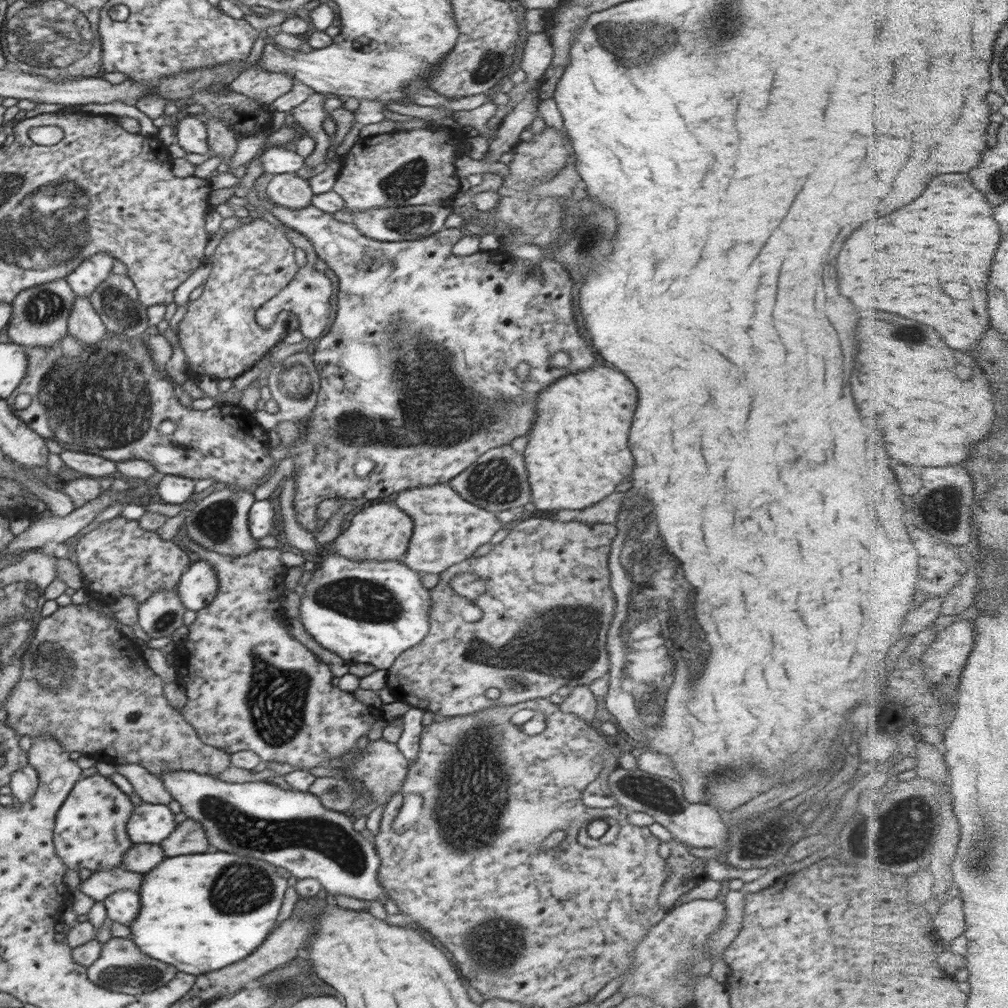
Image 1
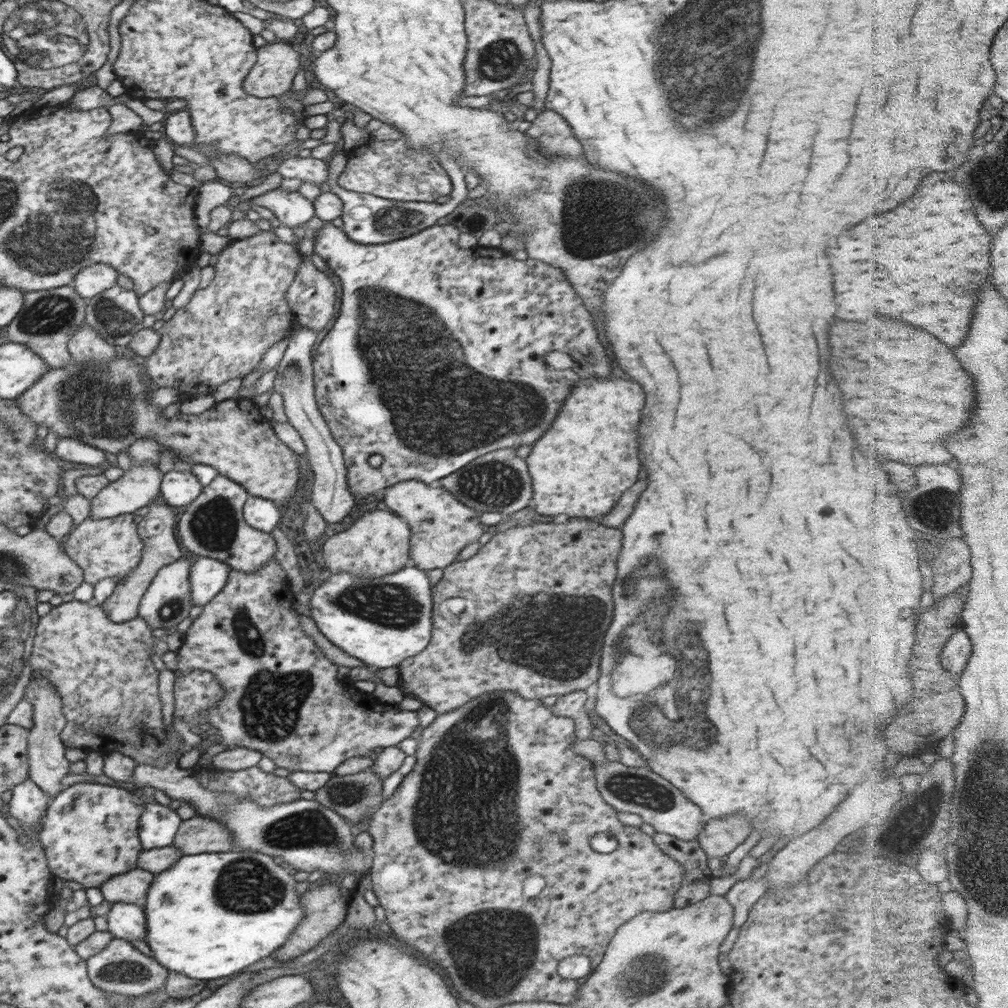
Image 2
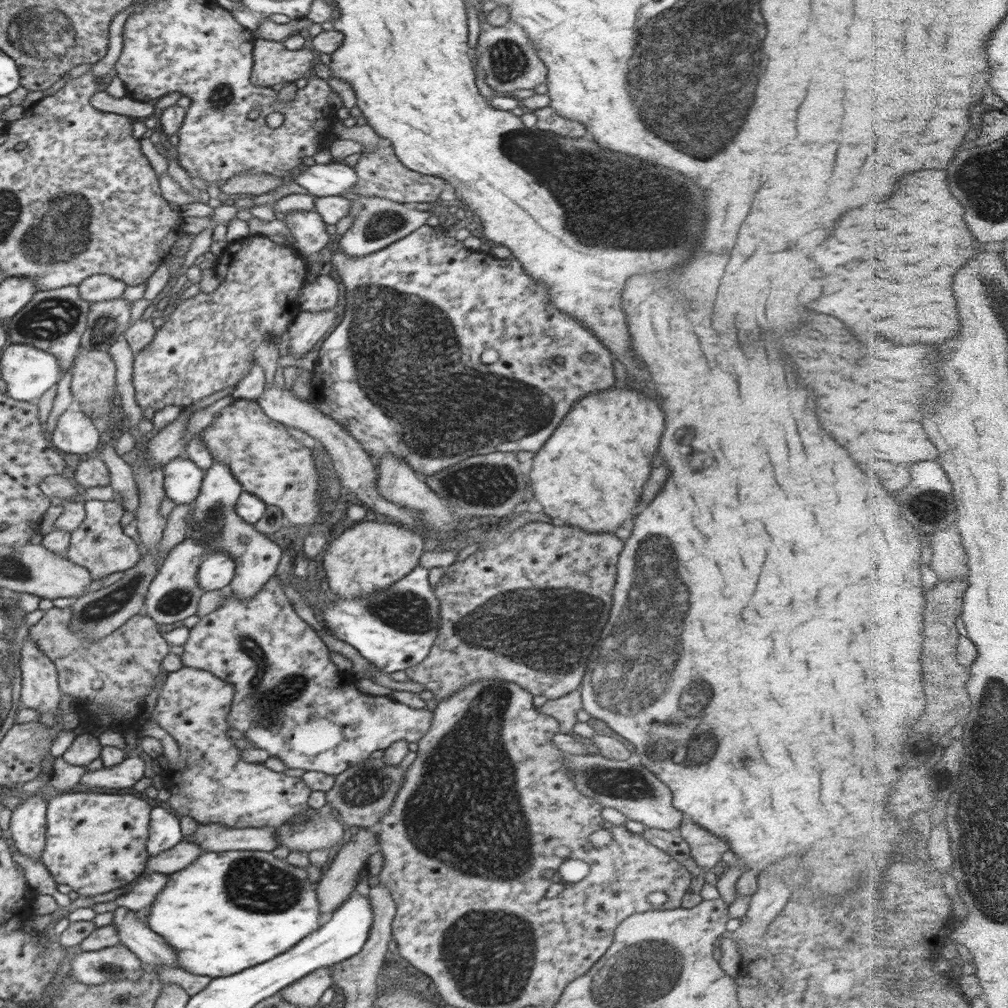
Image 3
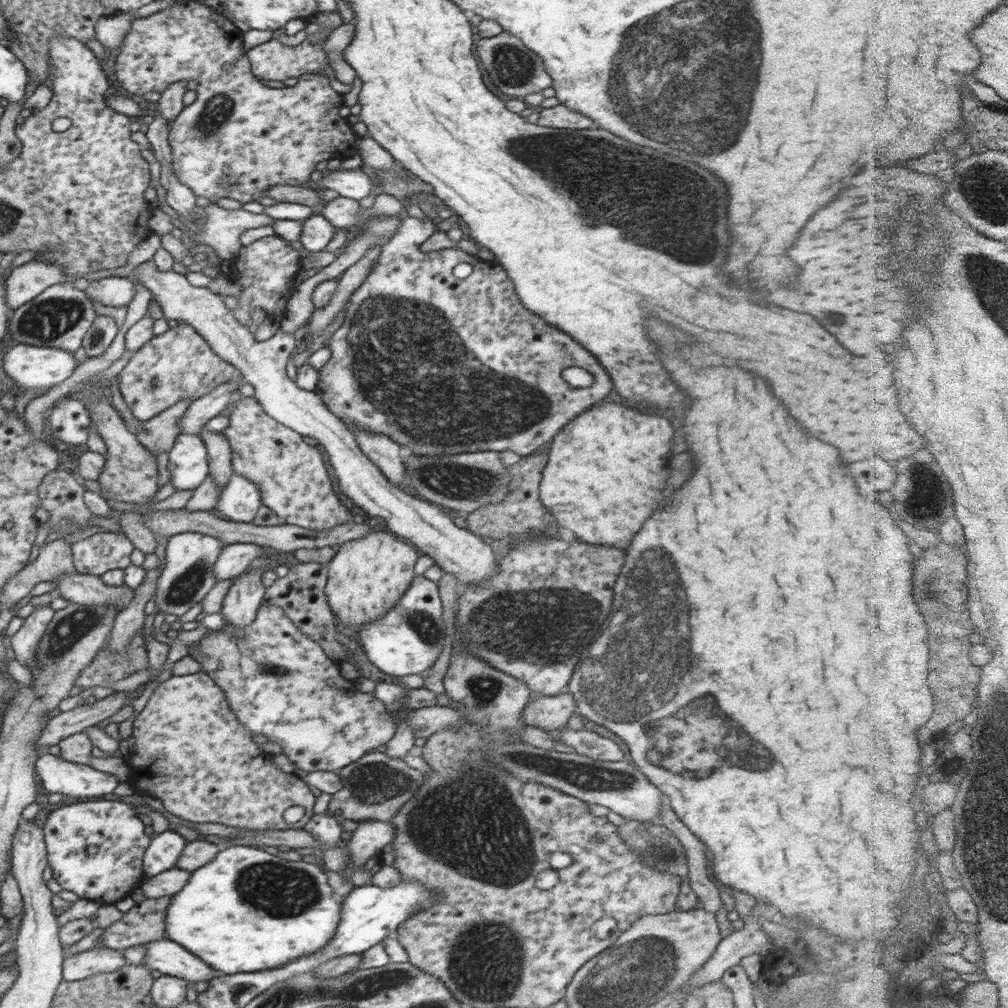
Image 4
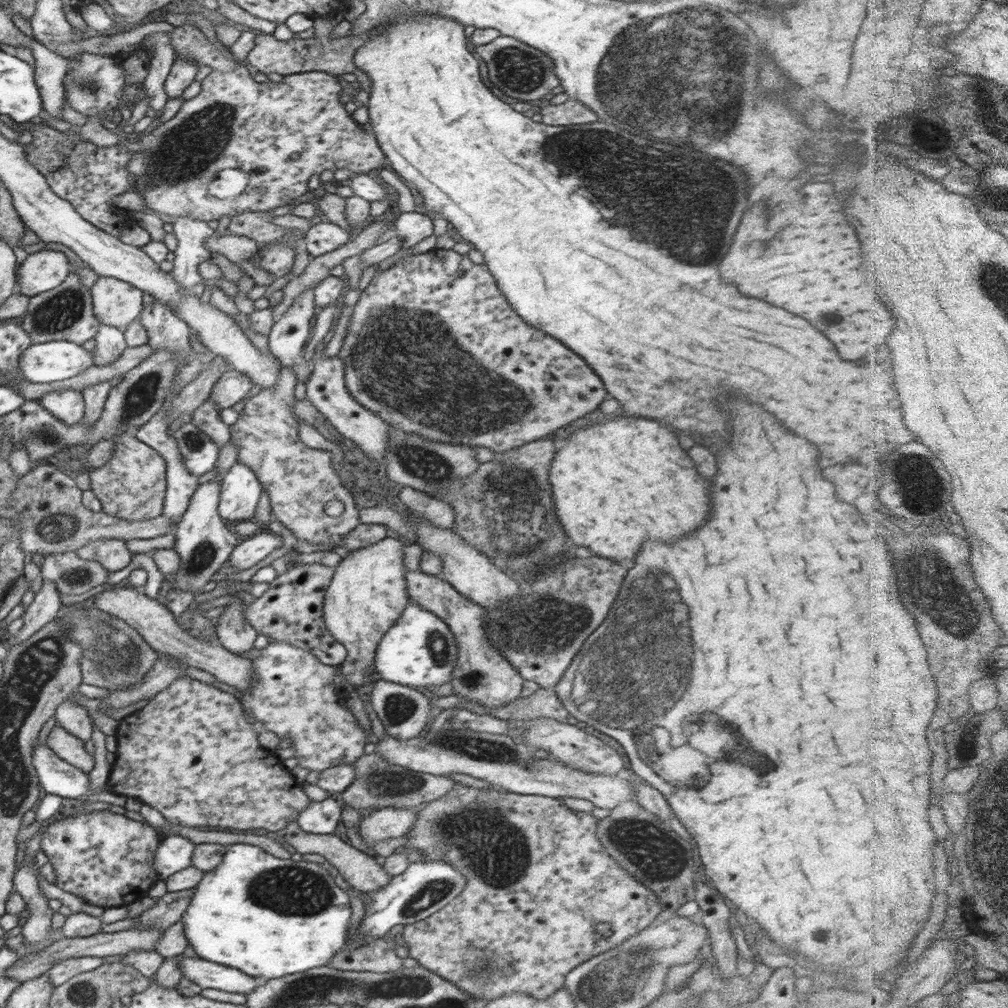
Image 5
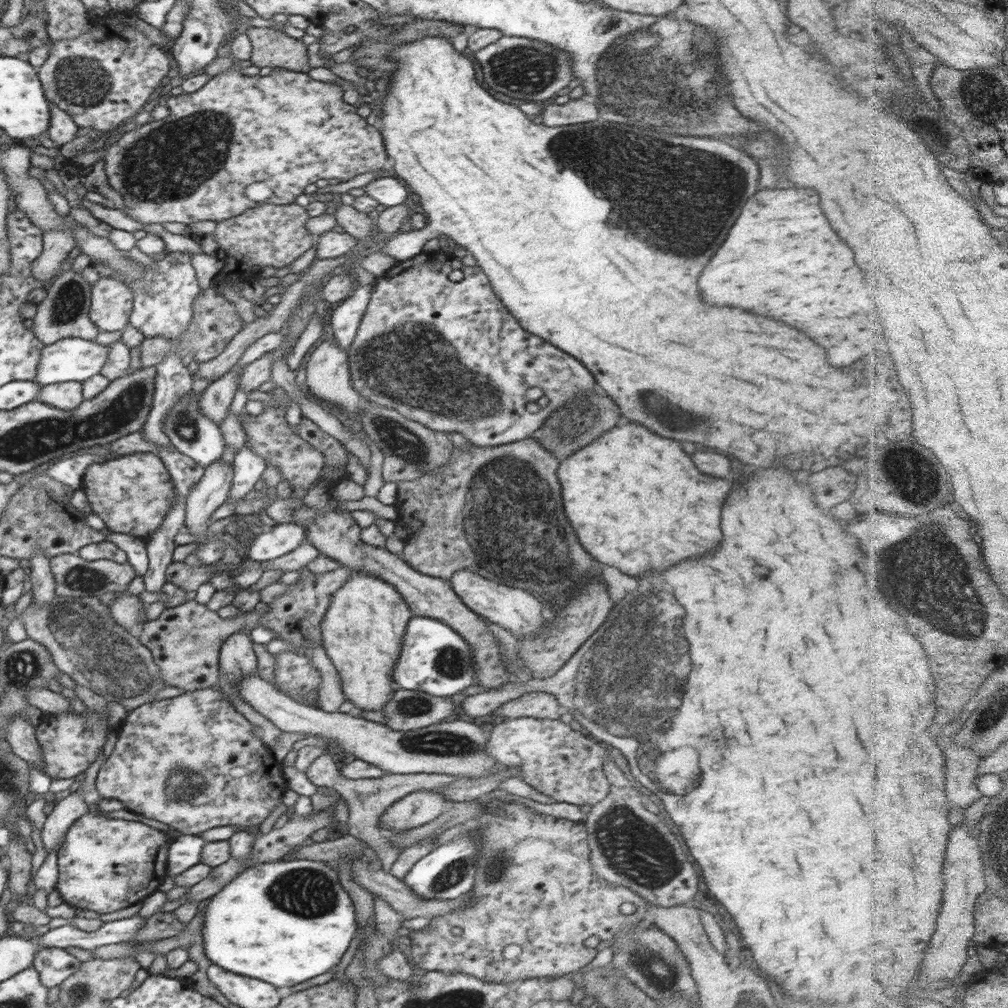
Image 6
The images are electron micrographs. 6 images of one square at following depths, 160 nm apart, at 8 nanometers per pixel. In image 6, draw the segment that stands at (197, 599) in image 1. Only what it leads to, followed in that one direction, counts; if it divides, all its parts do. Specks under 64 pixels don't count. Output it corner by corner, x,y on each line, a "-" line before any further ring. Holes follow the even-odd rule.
296,522
277,524
269,532
254,538
247,556
248,559
263,563
292,552
303,542
306,542
306,531
300,524

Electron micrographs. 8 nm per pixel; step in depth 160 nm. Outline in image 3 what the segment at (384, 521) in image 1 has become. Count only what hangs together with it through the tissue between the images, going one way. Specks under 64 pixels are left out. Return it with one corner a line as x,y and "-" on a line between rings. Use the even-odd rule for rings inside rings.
370,517
370,520
354,523
346,532
341,529
334,538
329,539
322,557
322,568
326,571
330,590
337,596
367,596
408,576
428,547
427,541
419,533
399,524
376,522

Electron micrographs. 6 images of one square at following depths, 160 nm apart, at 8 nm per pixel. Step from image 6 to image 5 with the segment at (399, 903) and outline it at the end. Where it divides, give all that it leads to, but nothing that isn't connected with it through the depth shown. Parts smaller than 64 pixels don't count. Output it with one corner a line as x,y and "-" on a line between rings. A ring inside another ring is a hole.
298,832
296,836
286,836
286,842
295,848
301,855
318,854
332,866
333,871
343,876
343,878
361,892
372,892
379,888
384,888
390,881
391,876
384,872
382,866
376,863
374,857
367,853
360,852
357,848
342,841
338,836
330,834
310,834
308,832

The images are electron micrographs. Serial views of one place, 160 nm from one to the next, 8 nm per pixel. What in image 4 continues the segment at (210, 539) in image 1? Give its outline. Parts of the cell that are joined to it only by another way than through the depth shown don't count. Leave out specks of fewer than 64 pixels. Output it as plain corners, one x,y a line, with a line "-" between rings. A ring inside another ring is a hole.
204,427
201,428
199,436
207,448
209,475
214,477
221,492
234,474
231,467
230,443
222,433
209,431
-
264,570
244,572
231,584
220,610
227,624
244,628
253,623
266,594
267,588
262,585
261,575

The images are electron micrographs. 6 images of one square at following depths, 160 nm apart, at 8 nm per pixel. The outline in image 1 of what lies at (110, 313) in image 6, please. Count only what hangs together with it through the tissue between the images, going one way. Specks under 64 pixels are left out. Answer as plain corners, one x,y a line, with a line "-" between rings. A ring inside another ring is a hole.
98,253
82,261
65,280
78,297
89,298
94,289
110,275
114,260
108,253

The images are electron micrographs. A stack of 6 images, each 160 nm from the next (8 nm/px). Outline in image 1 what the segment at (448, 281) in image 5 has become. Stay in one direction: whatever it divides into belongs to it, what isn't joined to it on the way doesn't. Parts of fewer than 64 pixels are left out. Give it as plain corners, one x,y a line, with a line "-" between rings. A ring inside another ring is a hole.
264,188
260,189
259,194
260,202
265,210
272,210
272,214
282,224
303,234
312,243
315,254
338,277
338,288
340,289
334,324
328,330
328,334
318,342
312,356
313,363
321,377
317,405
312,409
309,420
306,420
309,424
304,424
307,427
306,433
289,448
289,454
294,459
294,470
296,469
296,496
293,498
293,507
296,511
296,518
304,530
316,534
317,508
323,500
336,498
358,501
374,500
374,498
386,498
394,492
404,492
410,487
448,483
451,478
458,476
468,466
474,464
476,459
487,450
510,445
514,438
527,435
532,422
534,422
534,416
536,416
537,396
547,386
554,383
554,380
558,380
570,372
582,372
582,370
592,368
596,364
596,358
592,358
594,348
582,339
580,332
578,332
578,324
574,321
574,312
572,311
574,284
561,263
551,258
545,258
540,263
534,263
533,268
529,270
526,266
522,266
522,268
516,266
514,258
509,253
499,250
494,252
479,251
471,256
454,256
452,248
463,237
458,227
442,228
424,240
376,241
364,236
348,219
338,221
334,219
332,214
326,214
312,204
307,208
296,210
267,200
-
558,351
567,352
571,356
568,366
558,368
550,364
549,356
-
522,362
526,362
530,366
530,380
526,380
526,382
522,382
516,376
516,368
-
362,457
368,460
368,464
372,462
370,464
372,468
368,474
358,476
354,466

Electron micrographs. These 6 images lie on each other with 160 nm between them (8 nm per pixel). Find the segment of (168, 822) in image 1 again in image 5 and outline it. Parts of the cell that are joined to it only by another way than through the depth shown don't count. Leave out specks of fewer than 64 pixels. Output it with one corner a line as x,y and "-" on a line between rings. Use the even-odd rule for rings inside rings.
181,835
163,837
154,855
154,868
160,879
189,868
192,863
192,856
195,844

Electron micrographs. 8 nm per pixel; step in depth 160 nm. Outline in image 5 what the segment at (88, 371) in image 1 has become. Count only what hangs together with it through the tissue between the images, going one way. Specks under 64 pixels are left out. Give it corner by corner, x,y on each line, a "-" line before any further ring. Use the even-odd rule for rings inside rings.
282,366
276,384
276,390
262,390
250,398
244,409
239,412
238,420
229,425
231,439
238,451
237,462
249,466
258,477
263,489
268,493
273,519
282,522
297,539
308,541
322,546
340,545
340,540
360,524
359,510
356,509
353,495
342,485
340,478
332,468
332,453
327,450
308,447
300,441
298,435
298,420
293,413
293,390
298,383
295,370
-
330,500
340,500
344,504
344,512
340,516
329,516
324,511
324,506

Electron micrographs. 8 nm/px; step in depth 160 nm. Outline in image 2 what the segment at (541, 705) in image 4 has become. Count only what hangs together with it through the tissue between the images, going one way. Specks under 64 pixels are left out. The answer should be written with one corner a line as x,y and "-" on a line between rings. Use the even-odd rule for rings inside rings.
578,690
559,696
556,702
550,707
556,716
564,716
574,721
576,725
576,737
586,740
592,738
592,725
588,713
585,711
588,695
586,691

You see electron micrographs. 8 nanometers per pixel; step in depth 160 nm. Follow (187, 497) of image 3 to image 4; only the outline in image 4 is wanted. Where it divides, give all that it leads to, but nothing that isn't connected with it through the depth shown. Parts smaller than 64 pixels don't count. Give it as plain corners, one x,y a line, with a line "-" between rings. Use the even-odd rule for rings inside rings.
180,433
168,452
167,466
176,490
194,490
209,475
208,453
199,435

